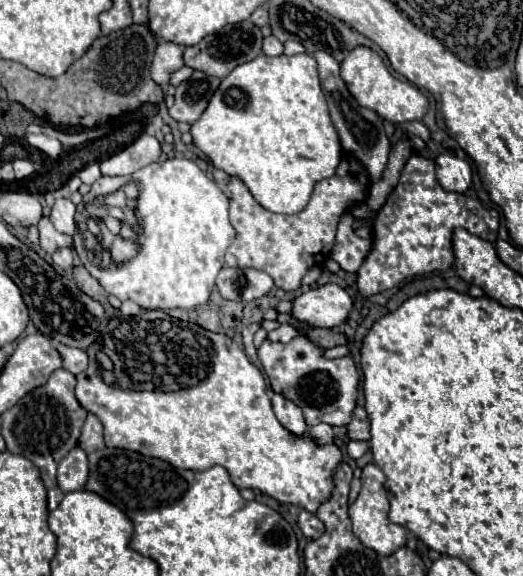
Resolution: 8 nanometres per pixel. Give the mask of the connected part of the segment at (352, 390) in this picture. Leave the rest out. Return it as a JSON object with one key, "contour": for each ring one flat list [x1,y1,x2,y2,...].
{"contour":[[296,336,288,344,264,340,258,348,258,358,270,378,272,390,294,402,304,412,308,426,320,422,330,426,346,426,350,422,358,396,358,370,350,356,328,360,324,358,324,348,312,344,304,336]]}

